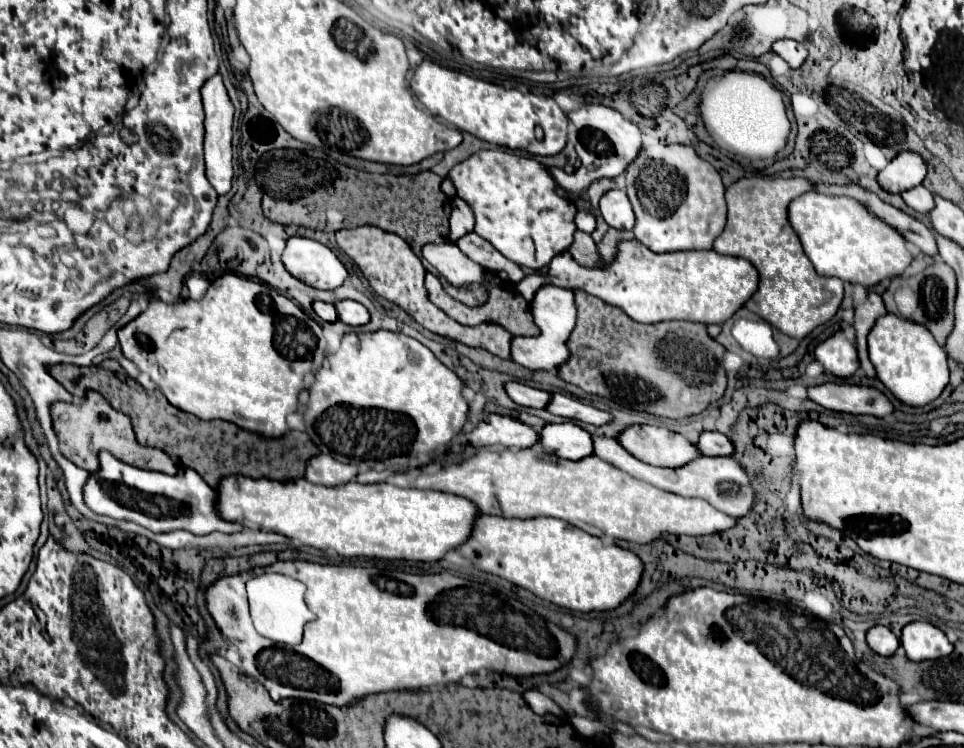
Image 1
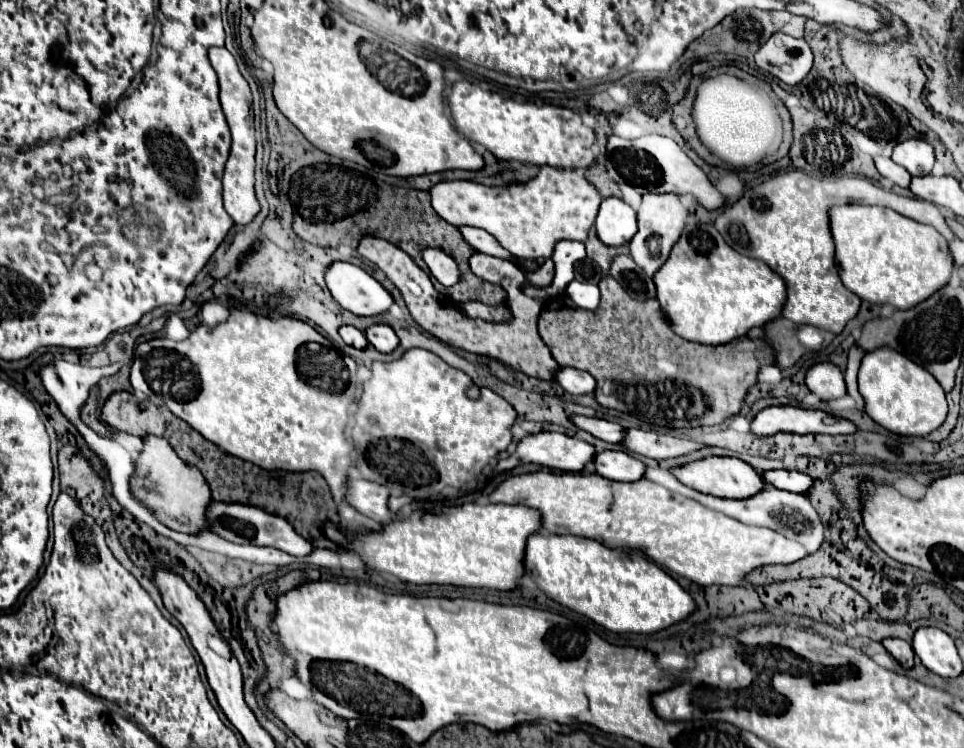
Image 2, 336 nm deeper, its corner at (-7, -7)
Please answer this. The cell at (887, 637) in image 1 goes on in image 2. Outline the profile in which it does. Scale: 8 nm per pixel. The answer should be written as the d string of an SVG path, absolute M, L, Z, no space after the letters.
M885 639L885 641L883 641L883 647L899 661L899 665L901 665L903 669L911 669L911 667L913 667L913 657L915 657L915 653L913 653L911 643L907 643L907 641L903 641L903 639Z

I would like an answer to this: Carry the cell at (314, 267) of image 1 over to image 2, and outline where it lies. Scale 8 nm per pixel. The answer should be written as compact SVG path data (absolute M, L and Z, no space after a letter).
M333 263L325 275L335 301L361 317L381 315L395 303L393 295L367 271L351 263Z

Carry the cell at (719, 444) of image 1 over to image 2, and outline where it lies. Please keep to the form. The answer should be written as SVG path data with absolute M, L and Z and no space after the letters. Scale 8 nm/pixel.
M767 471L767 473L763 473L763 479L777 489L801 493L801 495L807 495L813 485L811 477L801 471Z

